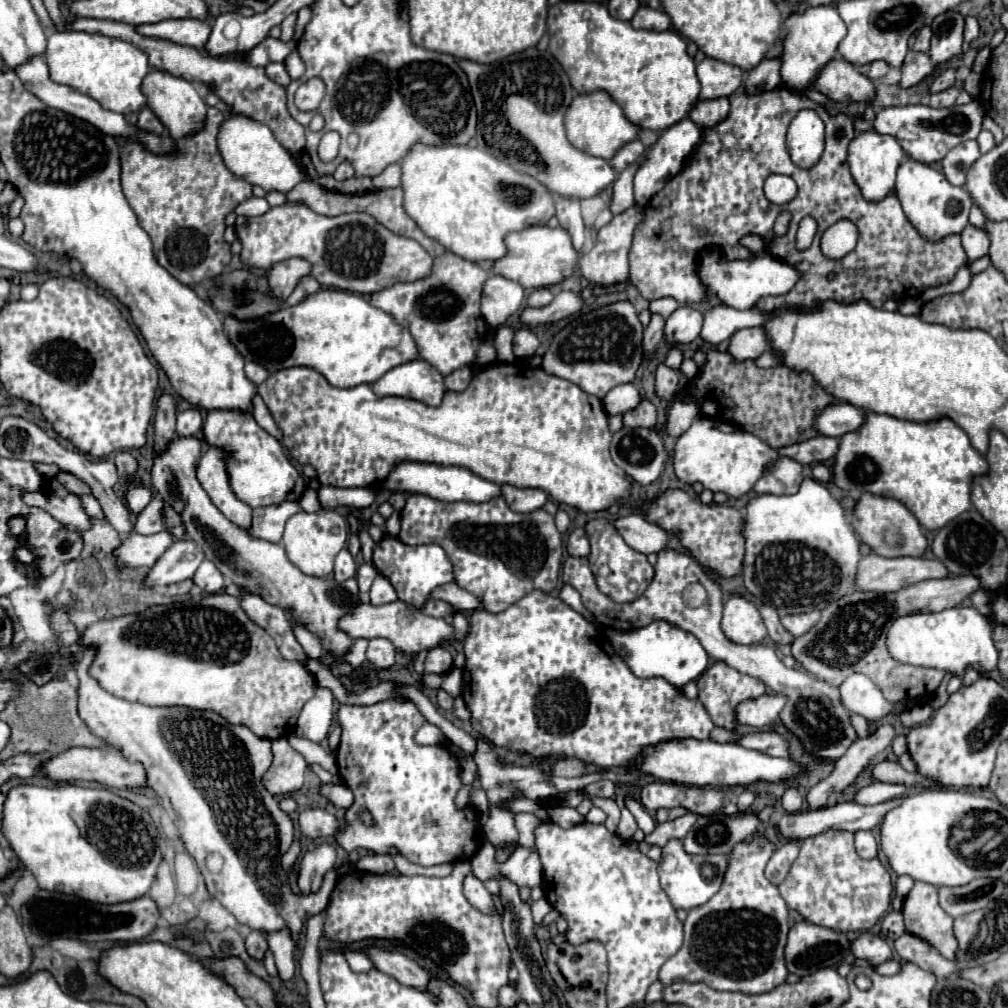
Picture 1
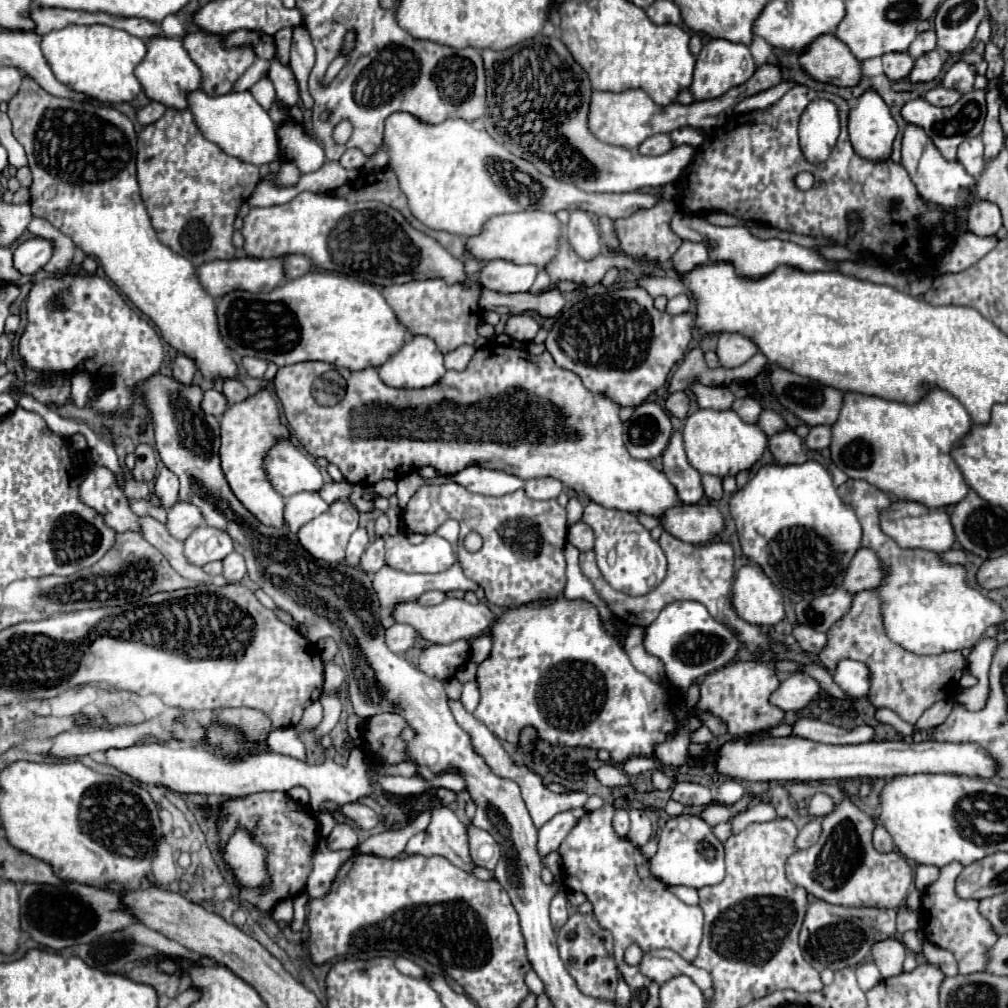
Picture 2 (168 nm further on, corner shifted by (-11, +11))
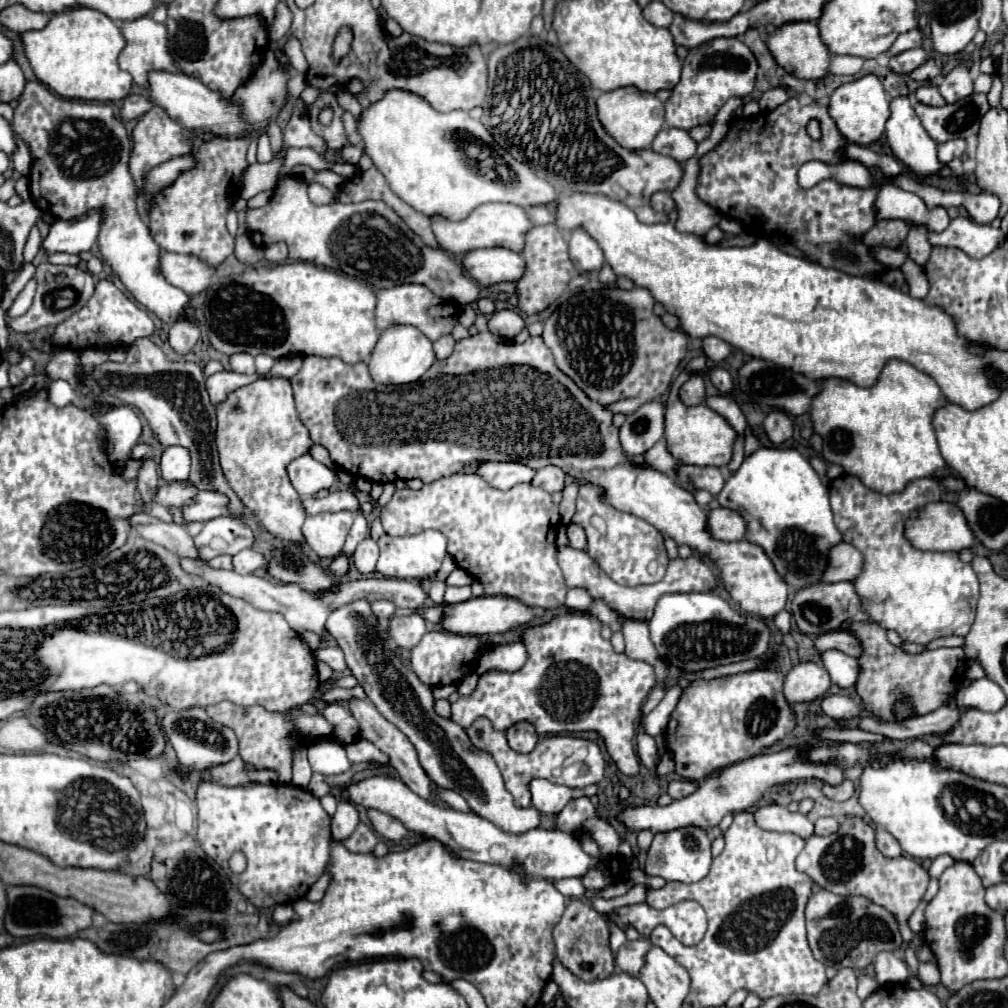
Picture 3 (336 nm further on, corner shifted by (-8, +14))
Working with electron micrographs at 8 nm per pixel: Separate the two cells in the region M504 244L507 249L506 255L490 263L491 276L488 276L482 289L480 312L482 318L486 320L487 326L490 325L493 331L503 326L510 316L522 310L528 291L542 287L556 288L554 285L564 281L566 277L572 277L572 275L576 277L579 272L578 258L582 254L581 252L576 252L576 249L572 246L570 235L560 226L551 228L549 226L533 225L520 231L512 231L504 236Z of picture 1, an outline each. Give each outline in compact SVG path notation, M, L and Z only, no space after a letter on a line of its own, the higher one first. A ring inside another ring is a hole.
M533 225L520 231L512 231L504 236L506 255L490 263L491 274L501 275L505 279L517 281L525 291L533 288L552 287L564 281L566 277L578 275L578 258L582 254L576 252L570 235L560 226Z
M491 274L486 279L481 297L481 315L493 331L500 328L512 316L522 310L526 293L517 281Z

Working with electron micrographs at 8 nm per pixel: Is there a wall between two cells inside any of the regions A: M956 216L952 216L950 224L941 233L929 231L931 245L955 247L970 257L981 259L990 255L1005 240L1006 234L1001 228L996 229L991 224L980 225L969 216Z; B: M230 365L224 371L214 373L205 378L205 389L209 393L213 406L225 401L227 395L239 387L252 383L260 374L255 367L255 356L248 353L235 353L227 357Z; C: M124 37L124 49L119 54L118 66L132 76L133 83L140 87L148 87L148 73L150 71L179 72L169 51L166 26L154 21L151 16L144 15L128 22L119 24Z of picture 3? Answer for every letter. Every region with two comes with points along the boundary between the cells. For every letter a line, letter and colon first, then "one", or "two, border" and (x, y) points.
A: one
B: two, border (227, 368), (245, 374), (256, 373)
C: one

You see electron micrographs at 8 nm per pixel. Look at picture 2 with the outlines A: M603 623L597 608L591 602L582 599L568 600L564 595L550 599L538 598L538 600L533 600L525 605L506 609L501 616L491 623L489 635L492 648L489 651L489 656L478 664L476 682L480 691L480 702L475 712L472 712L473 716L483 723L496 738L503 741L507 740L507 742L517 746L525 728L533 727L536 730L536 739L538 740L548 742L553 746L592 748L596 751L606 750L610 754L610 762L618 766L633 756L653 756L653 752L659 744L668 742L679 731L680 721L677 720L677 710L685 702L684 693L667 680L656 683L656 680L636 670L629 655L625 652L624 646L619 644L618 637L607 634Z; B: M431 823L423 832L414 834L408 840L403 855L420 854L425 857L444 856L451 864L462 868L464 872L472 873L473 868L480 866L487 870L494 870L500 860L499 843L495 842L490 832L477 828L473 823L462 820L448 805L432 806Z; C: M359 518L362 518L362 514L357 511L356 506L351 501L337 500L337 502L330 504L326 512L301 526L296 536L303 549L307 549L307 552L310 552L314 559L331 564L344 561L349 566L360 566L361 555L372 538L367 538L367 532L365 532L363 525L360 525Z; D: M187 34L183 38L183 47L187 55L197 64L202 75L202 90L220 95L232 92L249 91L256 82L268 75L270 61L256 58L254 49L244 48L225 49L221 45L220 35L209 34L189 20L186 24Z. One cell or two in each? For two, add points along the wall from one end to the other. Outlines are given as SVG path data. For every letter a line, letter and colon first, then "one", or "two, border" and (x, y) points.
A: one
B: two, border (469, 822), (467, 825), (467, 842), (470, 858), (476, 864)
C: two, border (360, 525), (347, 540), (344, 560)
D: two, border (256, 58), (233, 83), (232, 91)

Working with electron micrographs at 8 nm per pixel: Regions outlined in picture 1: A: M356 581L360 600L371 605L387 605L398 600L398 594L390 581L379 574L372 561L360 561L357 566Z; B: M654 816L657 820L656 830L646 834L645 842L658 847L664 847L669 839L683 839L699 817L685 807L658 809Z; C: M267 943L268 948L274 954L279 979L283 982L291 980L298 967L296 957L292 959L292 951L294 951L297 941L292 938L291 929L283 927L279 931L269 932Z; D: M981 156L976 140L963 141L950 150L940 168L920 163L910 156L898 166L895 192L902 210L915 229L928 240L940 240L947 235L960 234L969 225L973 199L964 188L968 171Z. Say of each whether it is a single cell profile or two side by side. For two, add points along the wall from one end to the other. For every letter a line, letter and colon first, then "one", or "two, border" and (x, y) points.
A: two, border (379, 574), (373, 579), (369, 587), (369, 601)
B: two, border (688, 812), (669, 820), (657, 822)
C: one
D: two, border (940, 168), (950, 183), (963, 186)

